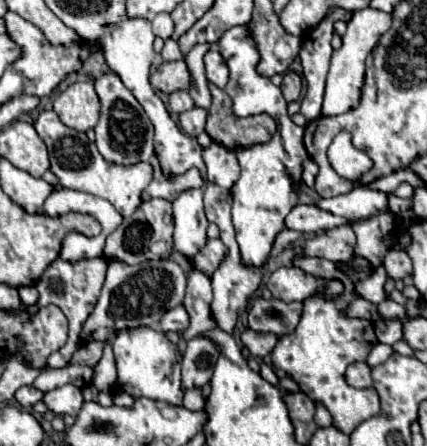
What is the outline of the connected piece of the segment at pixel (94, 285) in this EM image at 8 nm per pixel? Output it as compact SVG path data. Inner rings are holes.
M56 258L46 268L46 272L40 276L40 280L36 282L40 300L38 300L38 304L34 304L30 308L30 312L36 312L40 306L46 306L46 304L56 304L64 312L64 316L68 318L68 324L70 324L68 342L60 350L56 350L48 356L46 368L64 368L68 364L70 356L78 350L82 326L98 302L98 294L102 290L102 282L106 278L106 268L108 268L108 262L104 258L90 258L90 260L78 260L78 262L66 262L62 258Z

